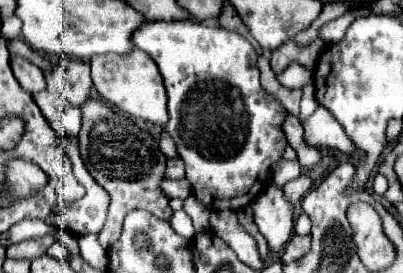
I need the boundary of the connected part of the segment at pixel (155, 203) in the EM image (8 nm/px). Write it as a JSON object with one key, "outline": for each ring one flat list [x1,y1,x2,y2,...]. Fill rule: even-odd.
{"outline":[[87,100,81,106,81,112,83,112,83,126,79,132,81,158,89,174,95,178,95,182,101,184,109,192,109,198,111,198,107,222,97,236,99,244,107,250,121,236,123,218,127,212,143,208,151,212,153,216,157,216,159,220,171,218,173,210,169,208,167,196,159,188,167,158,159,150,157,140,149,132,137,128,127,114,115,112,105,102]]}

